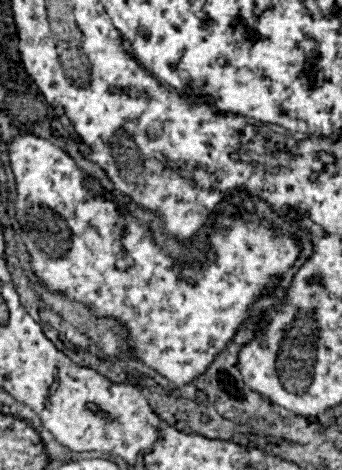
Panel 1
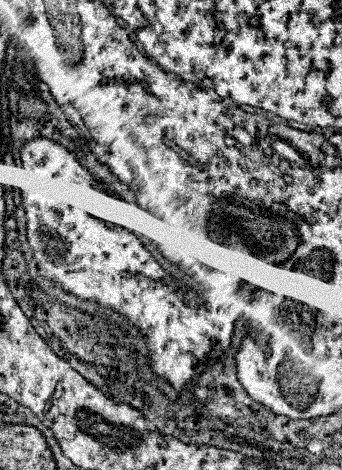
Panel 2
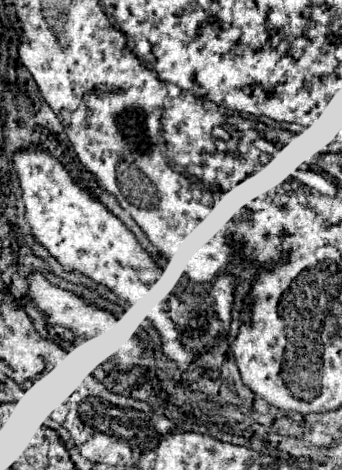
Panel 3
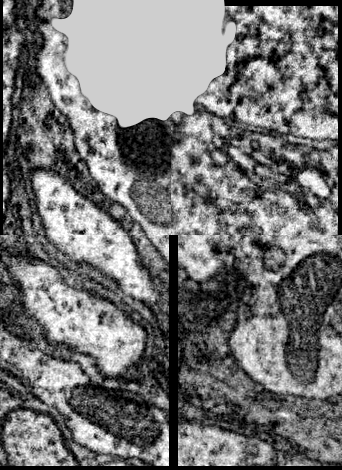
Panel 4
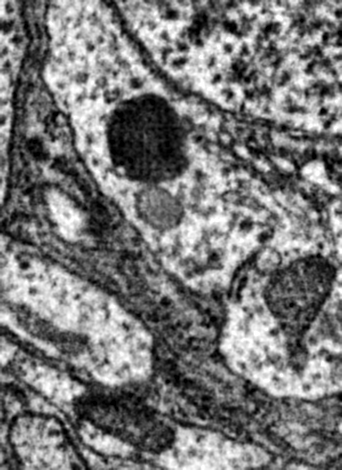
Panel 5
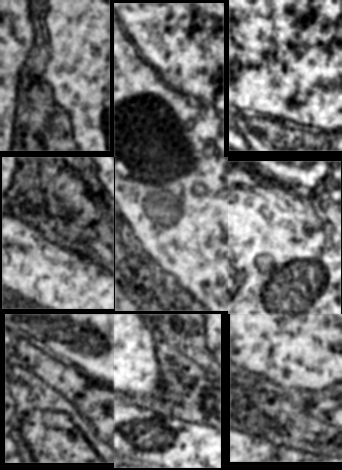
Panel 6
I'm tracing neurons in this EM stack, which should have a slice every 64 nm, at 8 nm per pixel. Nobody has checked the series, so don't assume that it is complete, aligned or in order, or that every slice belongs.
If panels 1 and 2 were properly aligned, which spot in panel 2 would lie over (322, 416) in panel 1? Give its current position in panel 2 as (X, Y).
(324, 426)

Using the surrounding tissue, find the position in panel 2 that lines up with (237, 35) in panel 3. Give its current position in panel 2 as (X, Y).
(240, 27)

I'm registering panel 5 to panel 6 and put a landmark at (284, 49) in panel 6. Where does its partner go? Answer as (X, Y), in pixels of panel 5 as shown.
(283, 55)

